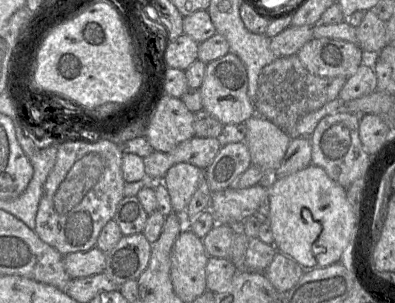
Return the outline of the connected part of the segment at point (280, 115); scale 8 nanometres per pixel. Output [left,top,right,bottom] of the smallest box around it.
[255,54,347,134]

